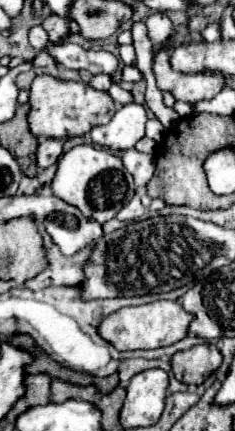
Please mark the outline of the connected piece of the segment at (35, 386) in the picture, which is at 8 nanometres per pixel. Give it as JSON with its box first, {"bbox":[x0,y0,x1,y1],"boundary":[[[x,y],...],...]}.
{"bbox":[16,373,52,412],"boundary":[[[44,373],[40,375],[26,375],[24,379],[26,385],[26,395],[22,397],[17,403],[16,407],[23,406],[24,412],[27,408],[34,407],[34,405],[46,405],[50,403],[50,385],[52,379],[46,377]]]}

